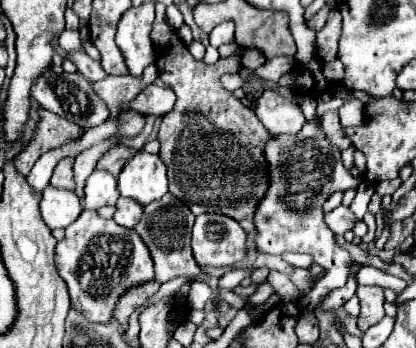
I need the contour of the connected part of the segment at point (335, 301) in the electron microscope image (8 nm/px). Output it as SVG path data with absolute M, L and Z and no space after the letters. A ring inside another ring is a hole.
M353 280L347 282L343 288L333 290L333 292L327 296L327 300L323 300L323 302L319 304L319 308L327 310L327 312L337 312L337 310L355 294L355 288L357 288L357 284L355 284Z

